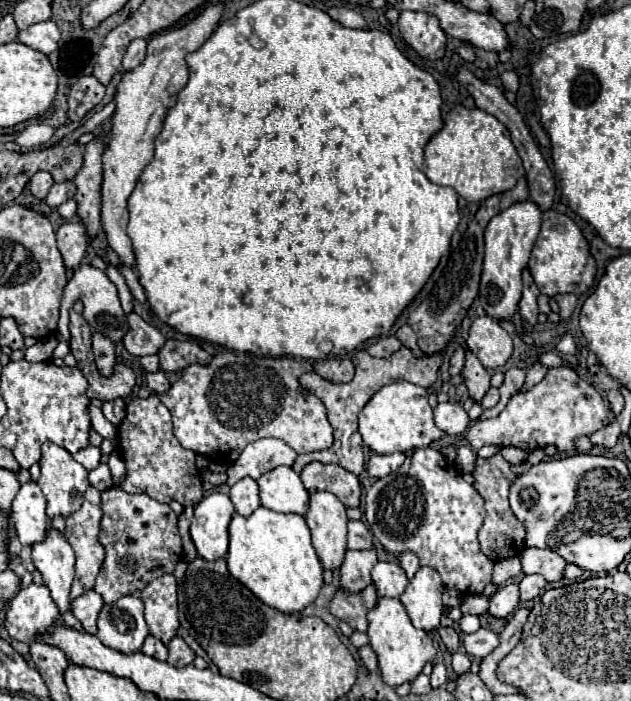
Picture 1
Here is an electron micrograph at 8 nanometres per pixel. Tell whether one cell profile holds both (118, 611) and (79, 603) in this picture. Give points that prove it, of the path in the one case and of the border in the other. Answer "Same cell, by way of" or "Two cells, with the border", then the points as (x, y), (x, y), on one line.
Two cells, with the border (97, 635), (98, 626), (96, 621), (98, 615), (100, 614), (101, 608), (103, 608), (104, 606), (104, 603)

